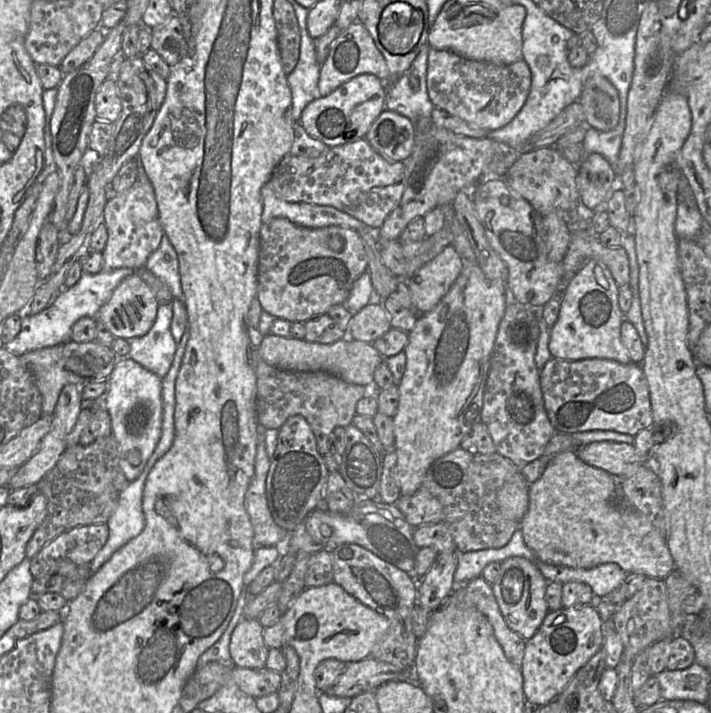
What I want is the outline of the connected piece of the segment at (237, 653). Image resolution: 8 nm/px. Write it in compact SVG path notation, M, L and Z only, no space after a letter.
M242 618L230 638L229 653L241 668L263 668L270 648L263 638L264 628L258 619Z

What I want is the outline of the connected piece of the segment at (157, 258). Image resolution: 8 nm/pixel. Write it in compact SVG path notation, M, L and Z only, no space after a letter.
M165 234L159 247L148 257L145 268L167 285L175 299L184 301L177 253Z

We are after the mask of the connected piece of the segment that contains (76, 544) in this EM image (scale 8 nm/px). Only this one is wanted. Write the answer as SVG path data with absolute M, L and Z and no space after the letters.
M107 523L79 526L63 532L31 558L33 578L44 577L61 560L70 560L78 565L89 564L108 536Z

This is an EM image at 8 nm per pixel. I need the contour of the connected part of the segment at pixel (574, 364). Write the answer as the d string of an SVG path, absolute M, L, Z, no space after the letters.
M552 357L540 370L540 386L545 410L556 432L607 430L635 437L653 423L649 387L641 364Z

